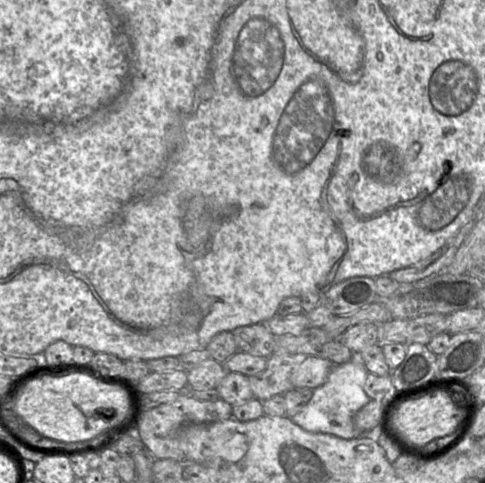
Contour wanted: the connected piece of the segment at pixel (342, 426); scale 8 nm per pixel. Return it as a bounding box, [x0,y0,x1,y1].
[291,355,371,439]

